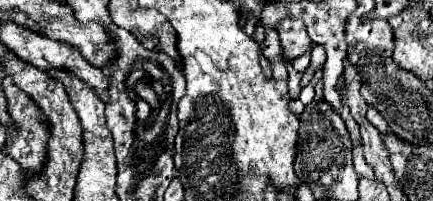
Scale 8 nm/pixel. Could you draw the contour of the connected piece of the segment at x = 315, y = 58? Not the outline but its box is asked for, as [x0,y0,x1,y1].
[301,45,325,87]

